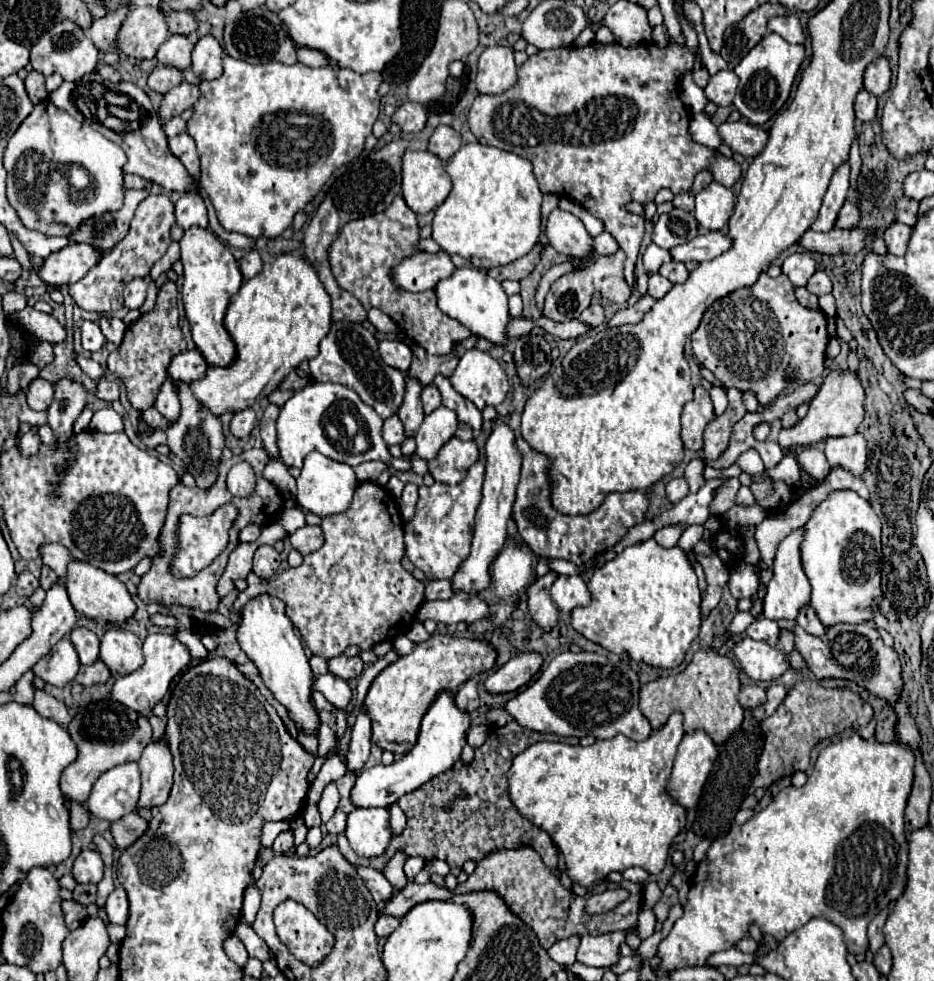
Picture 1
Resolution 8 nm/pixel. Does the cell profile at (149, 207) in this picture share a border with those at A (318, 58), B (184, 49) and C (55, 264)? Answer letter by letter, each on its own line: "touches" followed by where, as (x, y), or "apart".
A: apart
B: apart
C: touches (84, 275)

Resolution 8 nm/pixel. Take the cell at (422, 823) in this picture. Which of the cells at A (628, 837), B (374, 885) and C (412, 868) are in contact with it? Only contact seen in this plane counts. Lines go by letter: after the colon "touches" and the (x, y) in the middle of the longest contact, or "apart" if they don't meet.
A: touches (513, 802)
B: touches (370, 866)
C: touches (417, 857)

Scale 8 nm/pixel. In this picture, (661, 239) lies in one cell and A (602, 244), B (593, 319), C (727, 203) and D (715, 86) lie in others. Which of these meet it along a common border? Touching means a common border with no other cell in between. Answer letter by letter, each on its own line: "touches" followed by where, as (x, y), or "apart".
A: apart
B: apart
C: touches (697, 221)
D: apart

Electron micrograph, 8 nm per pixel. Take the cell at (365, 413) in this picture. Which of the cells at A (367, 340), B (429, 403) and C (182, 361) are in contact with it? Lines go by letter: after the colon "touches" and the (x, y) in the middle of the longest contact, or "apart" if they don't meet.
A: touches (355, 393)
B: apart
C: apart

